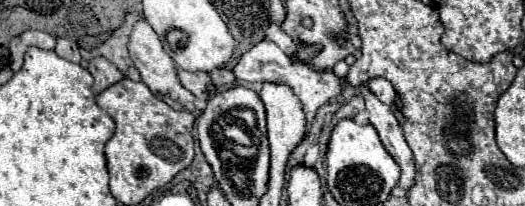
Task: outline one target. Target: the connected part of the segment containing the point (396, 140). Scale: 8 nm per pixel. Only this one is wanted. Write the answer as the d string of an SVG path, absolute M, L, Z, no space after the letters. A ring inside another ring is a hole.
M360 84L358 86L360 94L364 96L366 100L366 110L370 114L370 124L376 128L384 148L390 152L390 156L398 162L398 166L402 168L402 178L400 178L400 186L404 190L410 190L412 184L414 184L414 160L412 160L412 152L410 152L410 146L406 144L404 140L404 134L402 134L402 128L398 126L398 120L396 116L392 114L390 106L388 104L382 104L374 92L370 92L368 84Z

